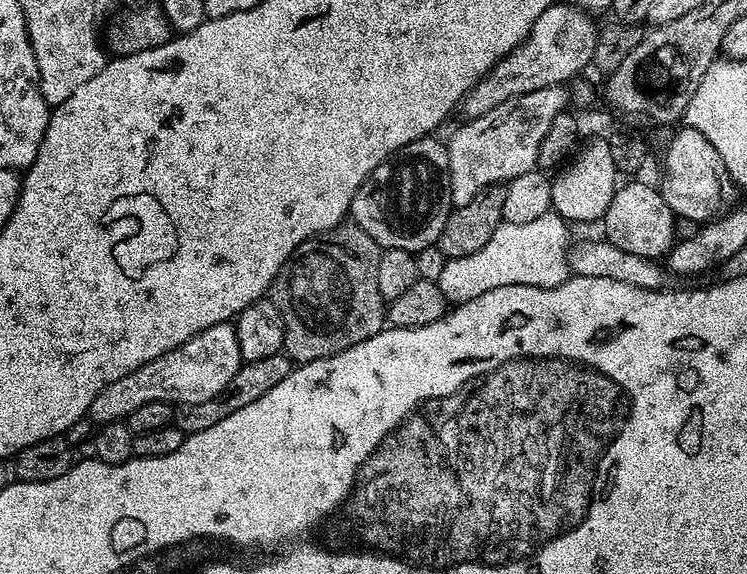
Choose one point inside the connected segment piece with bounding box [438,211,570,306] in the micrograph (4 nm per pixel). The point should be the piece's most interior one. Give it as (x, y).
(535, 253)

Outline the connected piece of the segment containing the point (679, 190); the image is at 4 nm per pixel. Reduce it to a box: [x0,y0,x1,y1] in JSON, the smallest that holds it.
[660,126,726,224]

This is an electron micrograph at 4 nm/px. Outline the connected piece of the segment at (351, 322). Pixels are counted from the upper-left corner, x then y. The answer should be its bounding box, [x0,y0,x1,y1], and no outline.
[270,222,386,365]

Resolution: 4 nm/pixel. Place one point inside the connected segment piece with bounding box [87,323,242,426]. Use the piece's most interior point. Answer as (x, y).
(203, 366)

